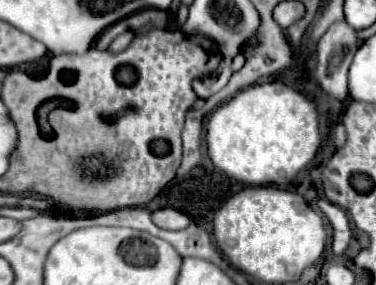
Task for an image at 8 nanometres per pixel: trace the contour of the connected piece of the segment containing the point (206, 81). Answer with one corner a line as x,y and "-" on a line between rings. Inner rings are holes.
225,62
225,64
223,64
223,74
213,74
213,76
195,80
195,82
193,82
195,94
197,94
199,98
209,98
209,96
213,96
215,92
219,92
219,90
229,82
229,78
231,78
229,64
231,64
231,62

